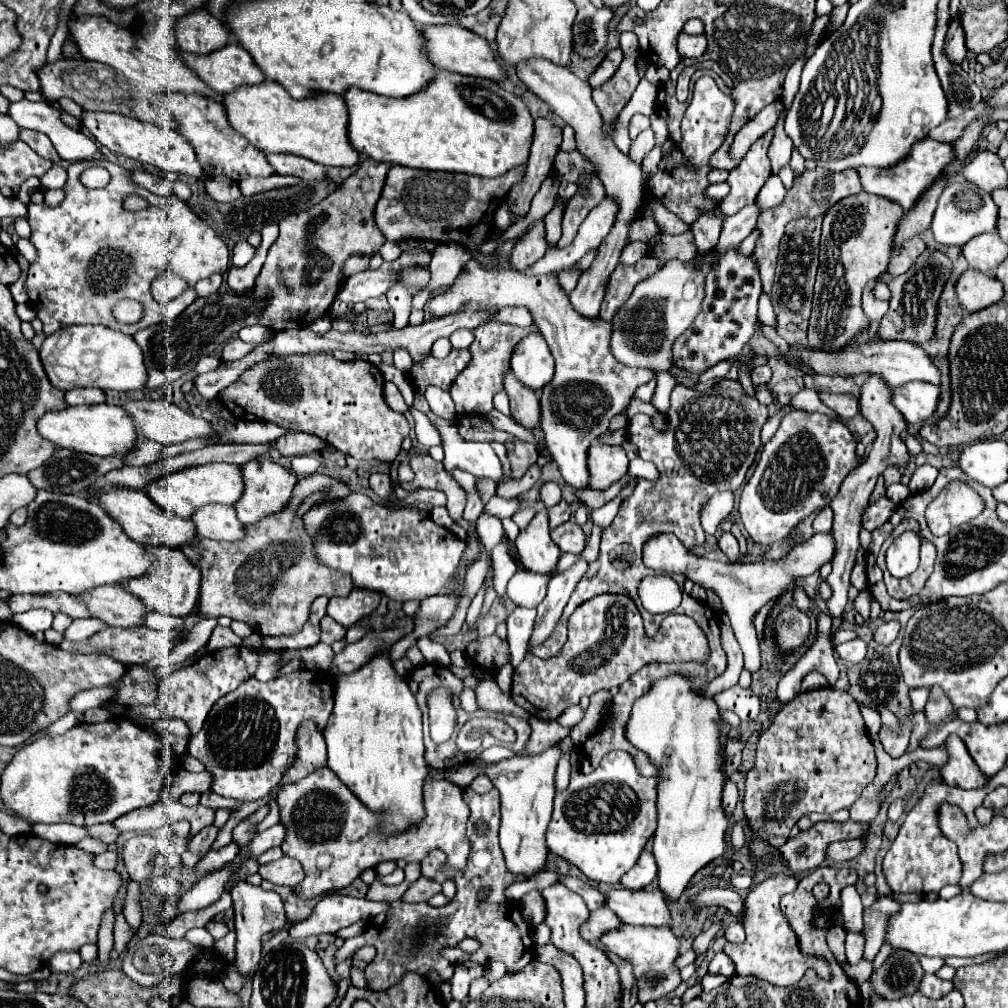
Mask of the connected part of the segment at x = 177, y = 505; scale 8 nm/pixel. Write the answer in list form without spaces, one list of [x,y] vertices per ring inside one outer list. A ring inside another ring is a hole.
[[[204,464],[200,468],[184,468],[180,472],[172,472],[172,476],[164,476],[148,484],[146,494],[164,510],[190,518],[190,514],[204,504],[234,504],[242,494],[244,482],[240,476],[238,464]]]

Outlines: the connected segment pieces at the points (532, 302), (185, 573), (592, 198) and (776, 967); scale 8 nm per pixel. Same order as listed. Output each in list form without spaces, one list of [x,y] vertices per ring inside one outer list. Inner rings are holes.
[[[514,240],[504,242],[496,254],[502,264],[498,270],[486,270],[480,262],[470,260],[464,276],[454,282],[454,288],[442,296],[436,296],[430,304],[434,316],[446,316],[458,312],[464,302],[470,302],[472,308],[484,308],[486,304],[504,308],[504,306],[526,306],[532,312],[534,322],[540,326],[540,332],[556,360],[554,380],[540,392],[542,394],[542,430],[544,442],[550,456],[558,462],[564,480],[574,488],[588,488],[588,470],[586,470],[586,450],[588,446],[608,430],[610,418],[620,414],[634,390],[640,384],[646,384],[654,378],[652,370],[630,368],[620,364],[610,354],[610,322],[600,318],[584,318],[576,314],[568,302],[568,296],[558,286],[556,276],[524,276],[508,268],[504,262],[512,250]]]
[[[156,546],[150,548],[148,554],[158,560],[158,566],[154,572],[132,578],[132,580],[124,580],[120,582],[120,586],[124,590],[128,590],[130,594],[138,596],[140,600],[144,600],[144,604],[156,612],[162,614],[170,614],[170,616],[178,616],[184,618],[188,614],[192,614],[196,610],[196,602],[198,602],[198,588],[200,588],[200,570],[180,552],[180,550],[170,550],[164,546]]]
[[[588,174],[580,180],[578,192],[568,200],[564,220],[562,220],[562,238],[556,246],[568,246],[578,234],[580,224],[584,222],[586,214],[596,208],[604,200],[604,186],[600,184],[598,176]]]
[[[770,876],[762,884],[754,886],[746,896],[746,912],[744,912],[744,928],[746,940],[742,944],[726,944],[724,952],[734,960],[738,976],[754,976],[758,980],[766,980],[772,986],[788,988],[798,984],[808,969],[816,971],[818,976],[829,980],[831,969],[829,964],[820,958],[804,956],[798,948],[798,938],[790,928],[788,920],[780,912],[780,898],[788,892],[794,892],[798,880],[792,876]]]

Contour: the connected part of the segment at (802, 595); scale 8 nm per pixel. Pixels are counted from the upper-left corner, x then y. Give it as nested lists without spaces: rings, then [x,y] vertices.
[[[797,584],[793,589],[793,598],[796,606],[803,612],[809,612],[812,608],[812,600],[808,598],[803,588],[801,586],[798,586]]]

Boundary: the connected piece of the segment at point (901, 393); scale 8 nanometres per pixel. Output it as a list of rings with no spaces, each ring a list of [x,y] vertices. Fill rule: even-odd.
[[[910,382],[892,390],[892,404],[904,414],[908,424],[916,424],[932,416],[938,404],[938,386],[928,382]]]

